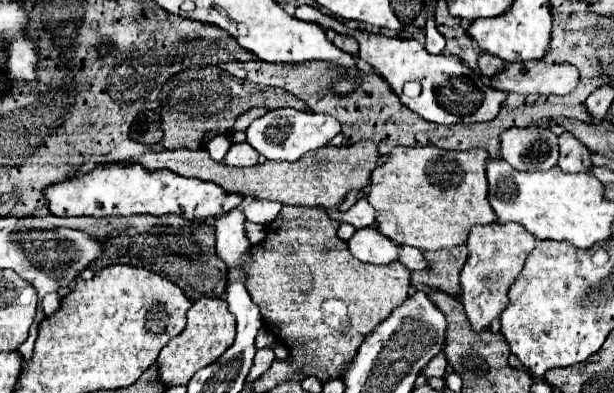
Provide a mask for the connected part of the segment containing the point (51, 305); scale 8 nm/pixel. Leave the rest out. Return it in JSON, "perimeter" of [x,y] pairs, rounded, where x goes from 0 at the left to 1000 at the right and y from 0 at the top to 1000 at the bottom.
{"perimeter":[[[91,743],[72,753],[72,758],[68,758],[68,784],[72,784],[72,799],[75,799],[75,804],[88,799],[88,794],[98,784],[98,753],[94,753]]]}

